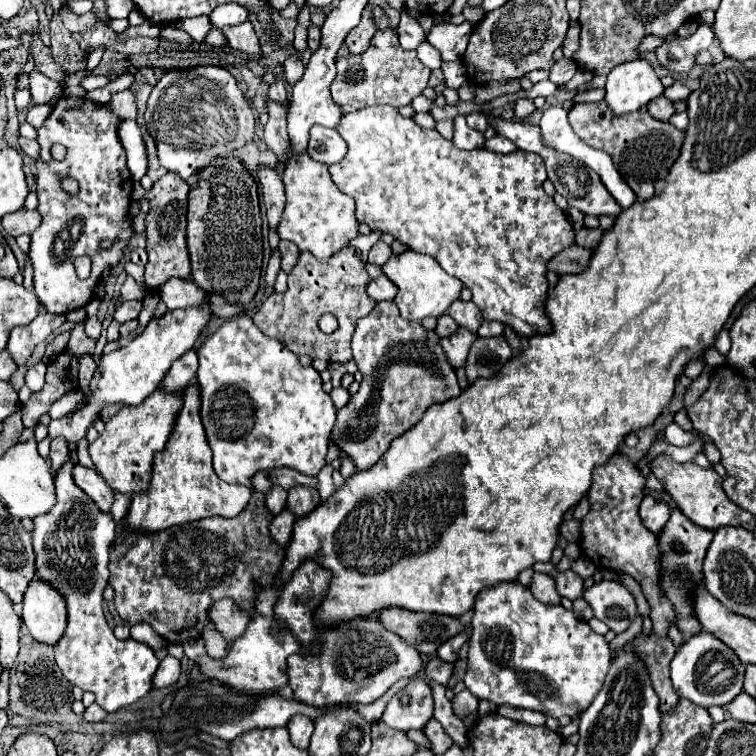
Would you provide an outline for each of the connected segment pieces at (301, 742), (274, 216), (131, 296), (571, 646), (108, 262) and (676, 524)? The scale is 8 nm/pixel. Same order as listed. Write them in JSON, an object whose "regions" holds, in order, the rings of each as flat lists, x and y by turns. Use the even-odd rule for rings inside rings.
{"regions":[[[293,715,287,723,287,731,289,731,291,743,297,749,307,749,311,733,313,733,313,721,305,715]],[[259,167,259,183,263,191,263,203,267,209,267,219,269,227,273,231,279,229,283,207,285,207,285,191,283,191,283,181,281,175,273,167]],[[127,276,121,288,121,297,123,300,143,300,146,294,144,288,139,286,131,276]],[[519,581,497,583,485,587,477,595,471,631,467,673,463,679,467,689,479,699,487,699,497,705,541,711,551,717,569,715,571,719,575,719,577,715,581,715,581,711,585,711,599,693,611,661,609,643,603,635,597,635,589,627,589,623,575,619,575,615,571,611,565,611,561,605,543,605]],[[61,97,55,109,51,111,49,119,43,123,41,129,37,129,39,145,41,145,41,157,37,161,37,195,39,205,37,211,41,213,41,225,31,235,31,249,29,257,33,263,33,289,41,303,41,307,51,315,65,315,69,309,79,309,87,305,87,299,91,299,91,287,101,281,101,273,105,267,115,267,123,251,129,243,129,237,133,233,131,223,125,221,125,215,129,213,129,201,131,201,131,175,127,171,125,163,125,151,117,139,117,125,121,123,119,117,115,117,105,105,95,105,87,99,71,99],[61,143,67,149,67,155,63,161,55,161,51,157,51,145],[65,177,71,177,79,181,79,193,69,195,63,191,61,181],[113,239,115,243,109,249,103,249,101,243],[77,257,91,257,91,275,81,281,75,273,73,261]],[[673,509,671,519,667,521,665,529,659,535,659,545,663,549,661,587,667,593,667,597,675,603,675,609,677,609,677,615,679,615,679,631,683,635,697,635,697,633,701,633,699,621,695,619,695,615,691,615,691,595,693,595,693,589,703,581,701,565,703,565,705,551,707,551,711,541,713,541,713,533,711,531,695,525,687,515,683,515,677,509]]]}

